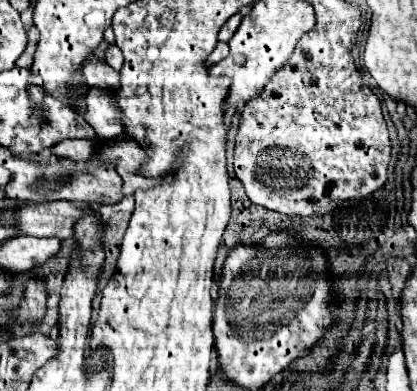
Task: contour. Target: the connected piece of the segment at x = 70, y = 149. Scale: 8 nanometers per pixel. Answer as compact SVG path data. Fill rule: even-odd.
M66 139L57 143L52 148L52 153L57 156L70 157L76 161L88 158L93 149L93 143L89 139Z

